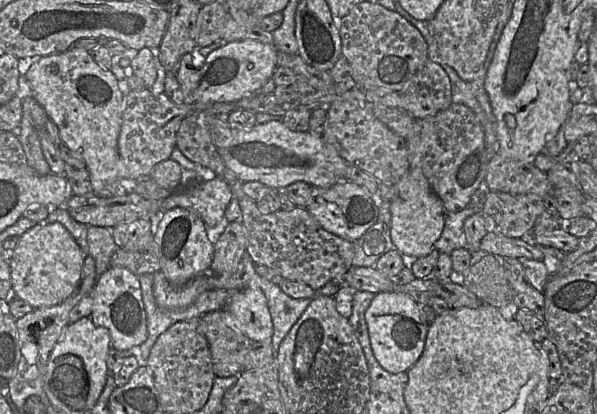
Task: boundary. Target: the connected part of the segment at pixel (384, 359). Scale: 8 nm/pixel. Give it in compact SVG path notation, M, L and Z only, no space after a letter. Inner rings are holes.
M396 291L377 293L365 312L365 321L374 356L386 371L393 374L407 372L418 361L430 323L413 298Z

